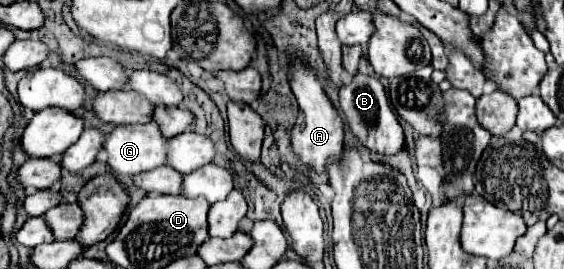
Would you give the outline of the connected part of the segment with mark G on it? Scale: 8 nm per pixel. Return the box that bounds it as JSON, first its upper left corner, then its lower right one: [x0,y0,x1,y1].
[103,122,167,176]

